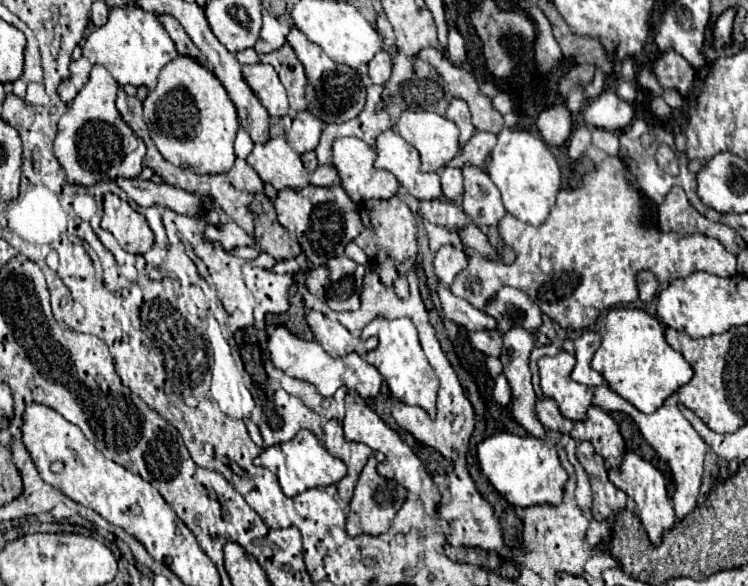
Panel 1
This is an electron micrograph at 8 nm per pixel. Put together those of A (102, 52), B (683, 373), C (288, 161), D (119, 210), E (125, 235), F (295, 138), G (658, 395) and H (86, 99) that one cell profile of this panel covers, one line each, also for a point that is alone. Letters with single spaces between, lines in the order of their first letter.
A
B G
C
D E
F
H

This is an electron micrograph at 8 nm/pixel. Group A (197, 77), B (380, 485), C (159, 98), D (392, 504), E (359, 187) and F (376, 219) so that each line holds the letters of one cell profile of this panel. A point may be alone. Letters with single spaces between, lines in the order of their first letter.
A C
B D
E
F

